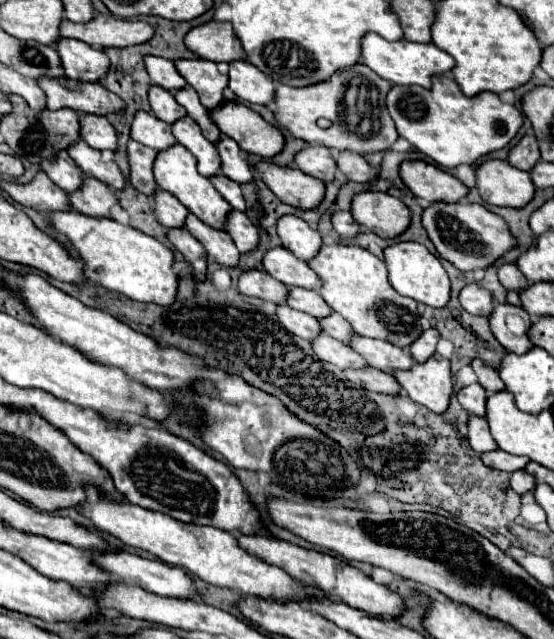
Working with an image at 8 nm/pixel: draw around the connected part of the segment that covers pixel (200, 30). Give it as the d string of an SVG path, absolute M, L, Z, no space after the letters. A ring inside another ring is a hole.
M209 21L205 25L191 29L185 37L185 45L201 59L215 63L247 59L245 51L241 49L239 37L233 33L231 23L223 23L223 21Z

